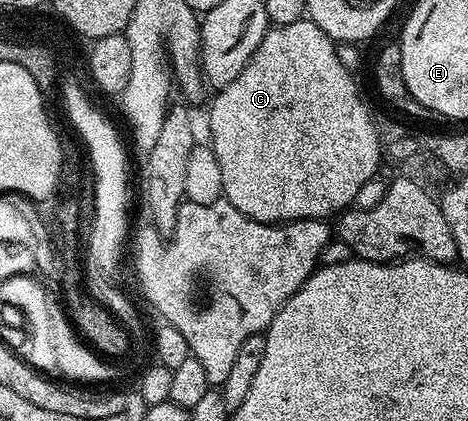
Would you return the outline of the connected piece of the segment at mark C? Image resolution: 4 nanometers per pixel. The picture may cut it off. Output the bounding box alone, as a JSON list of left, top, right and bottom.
[209,17,383,223]

